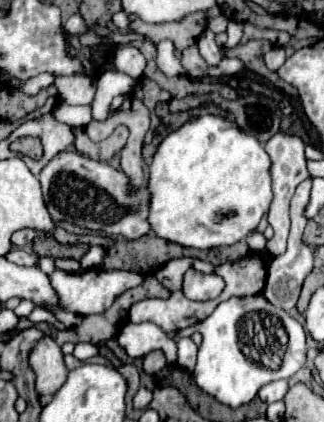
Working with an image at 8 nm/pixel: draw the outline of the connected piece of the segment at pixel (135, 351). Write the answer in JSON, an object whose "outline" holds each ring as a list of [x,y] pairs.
{"outline":[[[154,323],[124,325],[122,341],[118,345],[126,351],[128,357],[146,357],[148,353],[160,349],[166,357],[166,363],[176,363],[176,343],[162,333]]]}

